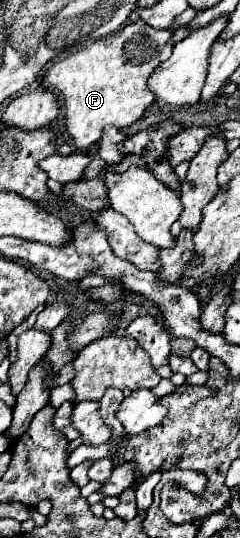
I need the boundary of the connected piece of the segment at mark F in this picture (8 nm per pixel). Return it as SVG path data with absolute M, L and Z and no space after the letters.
M135 21L121 27L117 33L97 39L93 45L57 61L45 75L45 83L65 97L67 131L77 149L87 149L101 139L105 125L125 129L143 117L155 101L147 77L169 59L173 31L153 29L145 21Z

